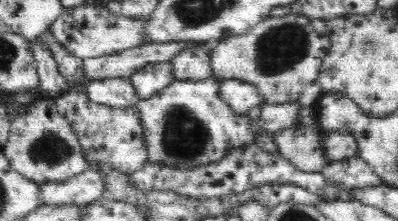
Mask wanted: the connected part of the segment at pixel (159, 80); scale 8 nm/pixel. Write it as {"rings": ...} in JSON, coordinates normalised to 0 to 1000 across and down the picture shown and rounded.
{"rings":[[[430,276],[377,285],[367,303],[337,321],[324,362],[339,398],[342,425],[354,452],[417,398],[432,367],[442,362]]]}

